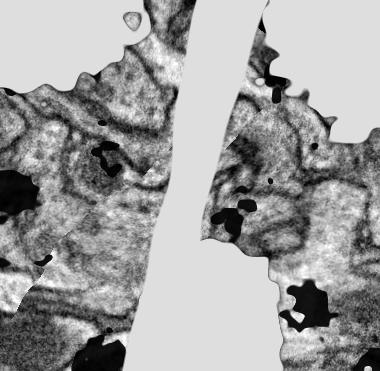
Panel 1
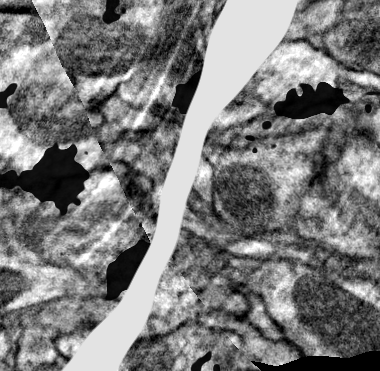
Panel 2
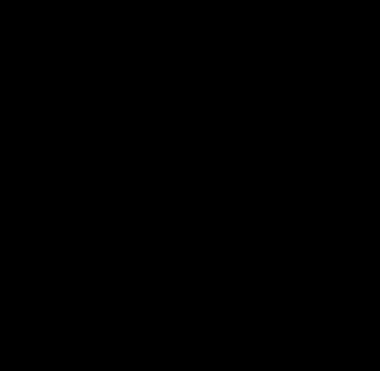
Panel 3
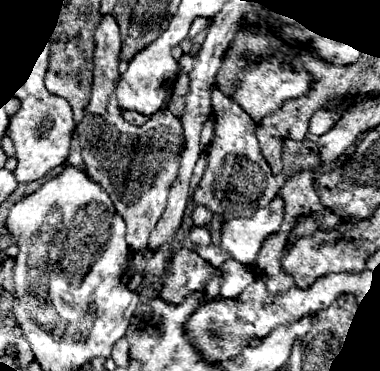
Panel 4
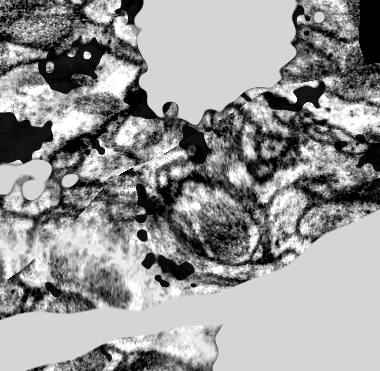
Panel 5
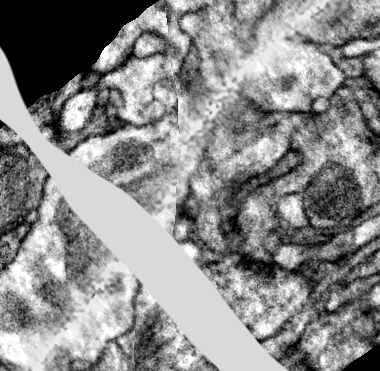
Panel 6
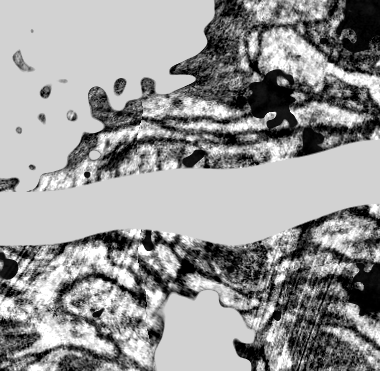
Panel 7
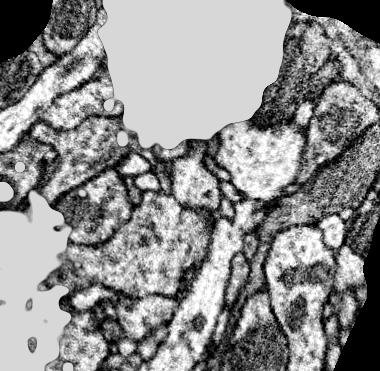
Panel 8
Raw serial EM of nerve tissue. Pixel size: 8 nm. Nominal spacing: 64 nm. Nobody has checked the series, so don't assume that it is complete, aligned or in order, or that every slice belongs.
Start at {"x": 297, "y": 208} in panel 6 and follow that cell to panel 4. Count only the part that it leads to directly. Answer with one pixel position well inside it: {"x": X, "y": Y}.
{"x": 200, "y": 217}

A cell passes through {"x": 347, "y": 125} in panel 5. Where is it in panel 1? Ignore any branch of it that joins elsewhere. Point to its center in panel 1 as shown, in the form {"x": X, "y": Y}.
{"x": 16, "y": 293}

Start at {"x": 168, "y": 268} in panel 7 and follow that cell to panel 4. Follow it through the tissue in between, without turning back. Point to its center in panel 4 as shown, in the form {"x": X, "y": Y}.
{"x": 215, "y": 254}

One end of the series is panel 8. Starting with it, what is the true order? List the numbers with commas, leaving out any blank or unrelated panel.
8, 1, 5, 4, 7, 2, 6

